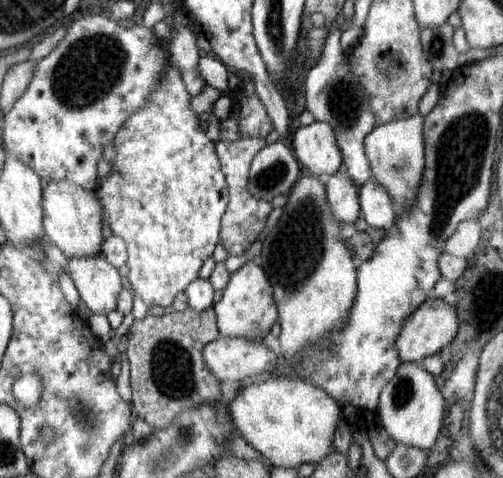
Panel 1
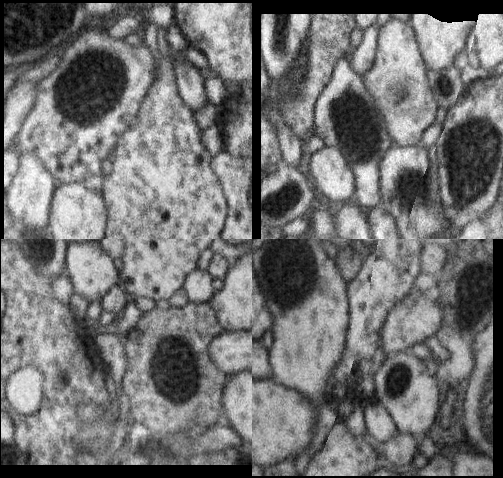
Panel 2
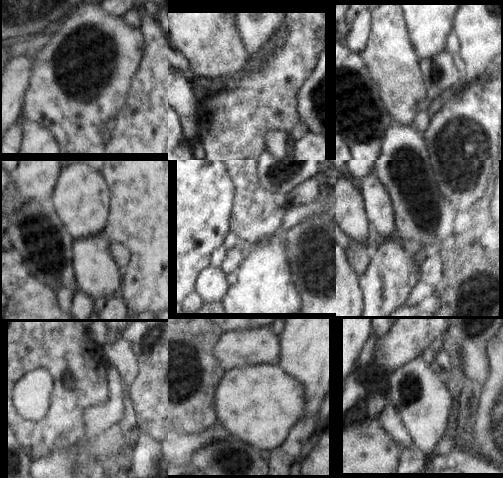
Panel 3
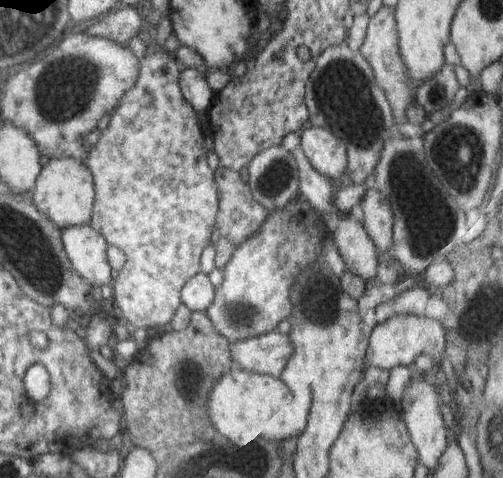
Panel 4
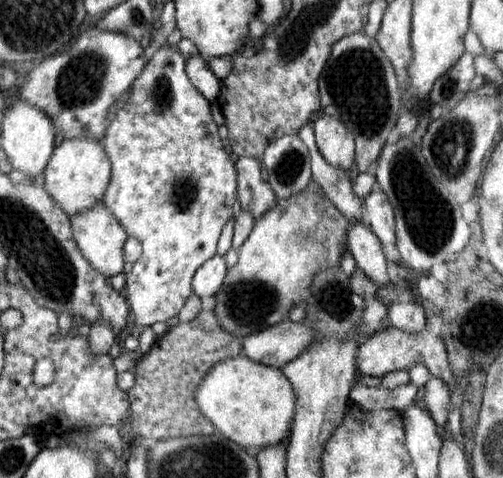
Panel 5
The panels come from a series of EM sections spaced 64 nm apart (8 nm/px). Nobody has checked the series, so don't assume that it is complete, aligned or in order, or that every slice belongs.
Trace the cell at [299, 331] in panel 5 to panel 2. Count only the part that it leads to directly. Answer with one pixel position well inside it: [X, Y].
[235, 352]

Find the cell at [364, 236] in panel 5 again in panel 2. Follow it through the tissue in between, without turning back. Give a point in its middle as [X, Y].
[355, 238]

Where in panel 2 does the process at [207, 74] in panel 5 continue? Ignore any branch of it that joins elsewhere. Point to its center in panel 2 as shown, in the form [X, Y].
[190, 82]

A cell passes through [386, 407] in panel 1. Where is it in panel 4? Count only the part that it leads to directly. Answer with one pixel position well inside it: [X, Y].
[421, 404]

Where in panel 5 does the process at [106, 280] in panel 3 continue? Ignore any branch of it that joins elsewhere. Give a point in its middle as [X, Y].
[99, 237]

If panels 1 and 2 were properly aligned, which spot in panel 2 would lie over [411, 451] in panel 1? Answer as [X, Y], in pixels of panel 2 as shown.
[407, 431]

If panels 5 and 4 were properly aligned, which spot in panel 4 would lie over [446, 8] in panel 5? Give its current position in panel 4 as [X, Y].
[430, 21]

